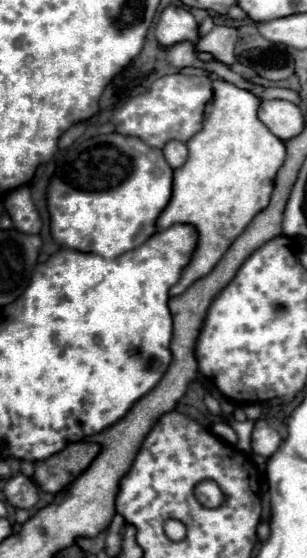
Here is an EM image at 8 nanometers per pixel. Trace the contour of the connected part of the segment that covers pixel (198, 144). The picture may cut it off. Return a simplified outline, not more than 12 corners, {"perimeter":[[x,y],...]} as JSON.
{"perimeter":[[216,80],[158,230],[198,232],[170,296],[268,206],[284,142]]}

